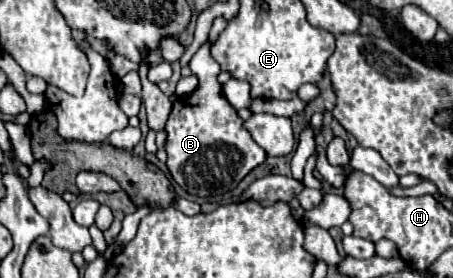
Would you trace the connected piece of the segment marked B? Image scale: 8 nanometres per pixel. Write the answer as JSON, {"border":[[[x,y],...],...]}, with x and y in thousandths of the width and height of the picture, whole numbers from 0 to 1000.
{"border":[[[455,147],[428,191],[428,205],[419,212],[419,248],[437,277],[442,306],[433,313],[433,327],[424,327],[406,349],[393,349],[380,385],[380,406],[366,442],[366,478],[371,478],[366,594],[371,594],[384,651],[419,701],[433,701],[433,709],[486,701],[486,694],[512,687],[534,651],[534,637],[543,637],[565,594],[574,594],[587,565],[587,543],[578,543],[578,529],[570,529],[561,514],[561,500],[552,500],[552,478],[543,464],[534,464],[534,428],[521,414],[521,399],[508,385],[508,371],[499,371],[499,356],[490,356],[490,306],[477,291],[477,277],[486,263],[486,234],[464,198],[464,147]]]}

